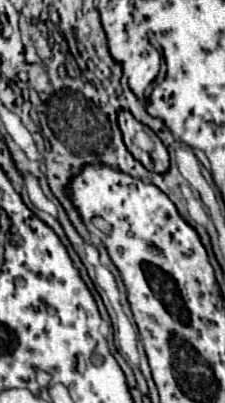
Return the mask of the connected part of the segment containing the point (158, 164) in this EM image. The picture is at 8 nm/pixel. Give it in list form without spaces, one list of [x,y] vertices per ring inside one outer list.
[[[120,110],[118,126],[124,136],[128,152],[140,160],[148,170],[166,172],[170,166],[168,150],[160,142],[160,138],[142,122],[138,122],[128,110]]]

